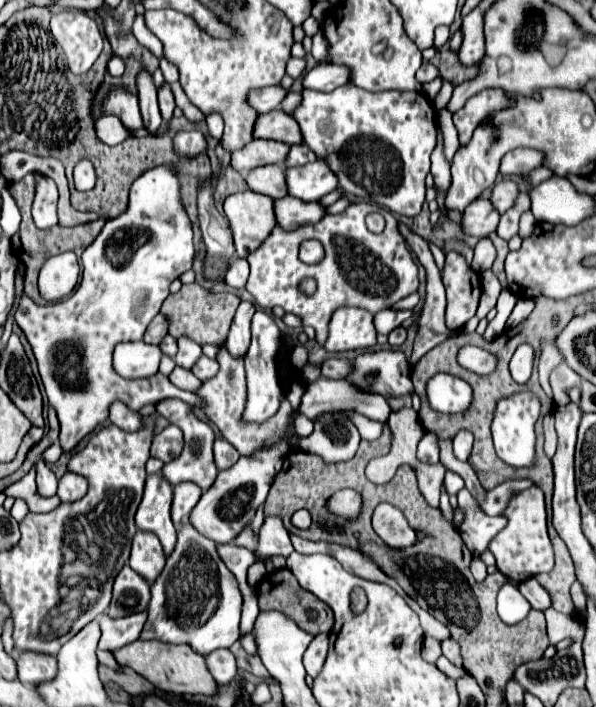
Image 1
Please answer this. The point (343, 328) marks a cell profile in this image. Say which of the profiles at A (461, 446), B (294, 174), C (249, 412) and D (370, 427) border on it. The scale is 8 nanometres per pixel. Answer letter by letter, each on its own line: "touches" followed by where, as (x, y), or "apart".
A: apart
B: apart
C: apart
D: apart

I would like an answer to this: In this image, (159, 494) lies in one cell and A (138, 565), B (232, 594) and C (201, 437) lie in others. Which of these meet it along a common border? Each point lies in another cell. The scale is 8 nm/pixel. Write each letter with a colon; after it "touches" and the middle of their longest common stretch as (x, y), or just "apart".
A: touches (157, 539)
B: touches (175, 543)
C: touches (166, 479)

